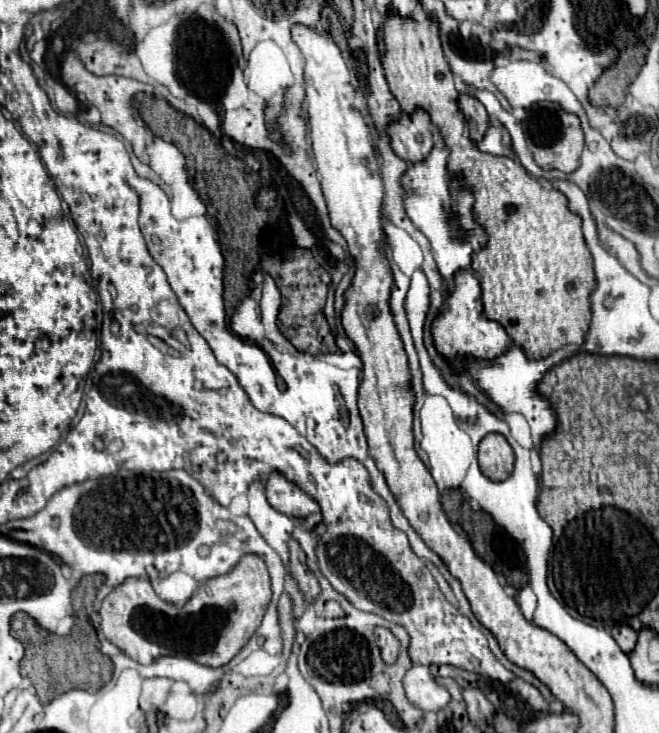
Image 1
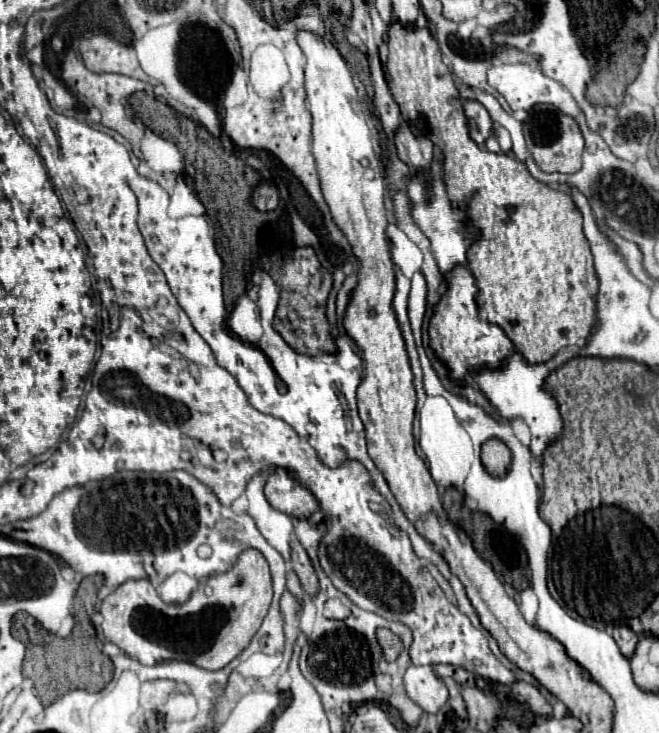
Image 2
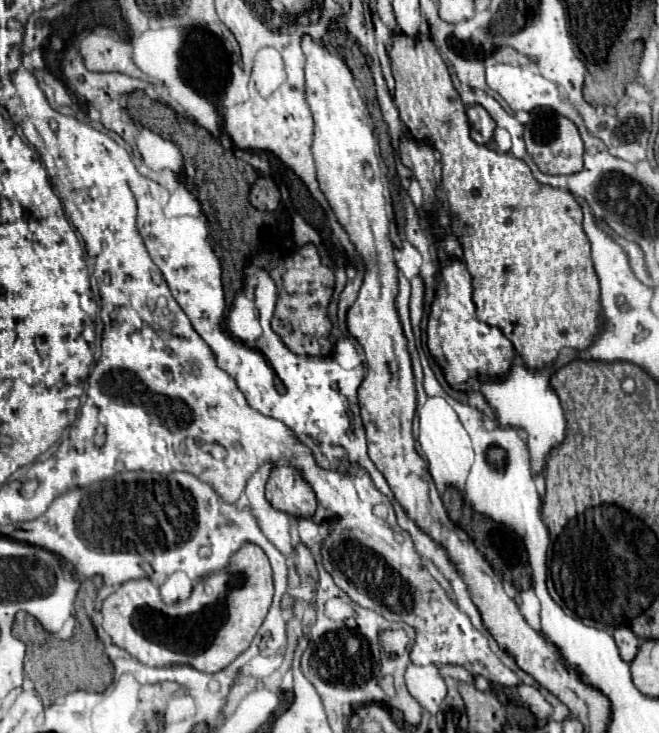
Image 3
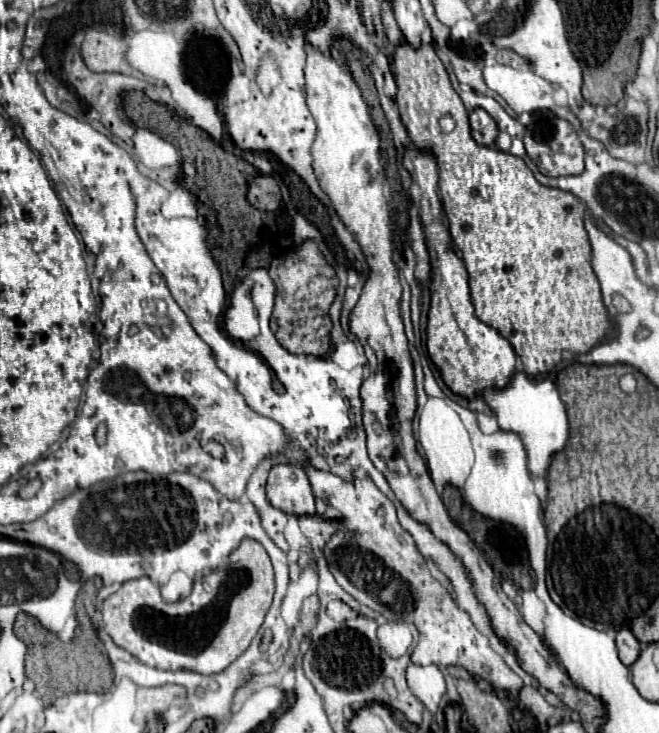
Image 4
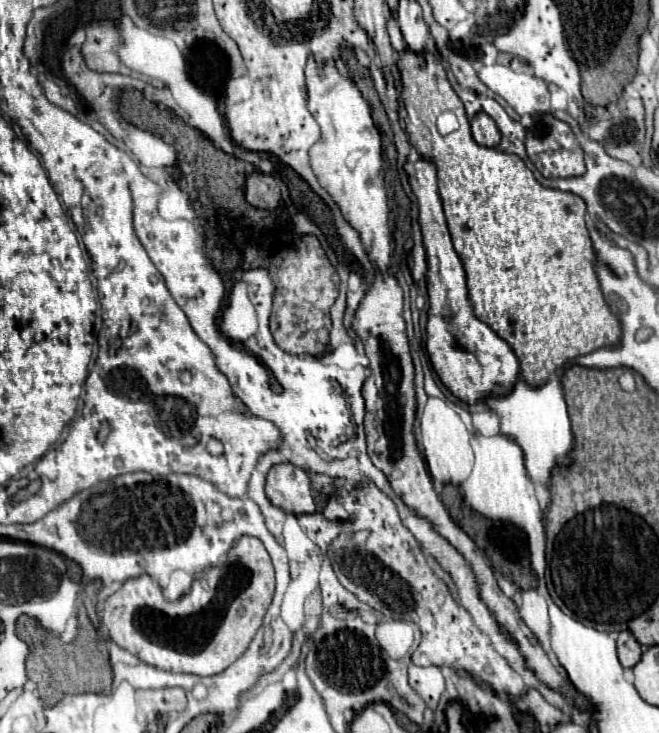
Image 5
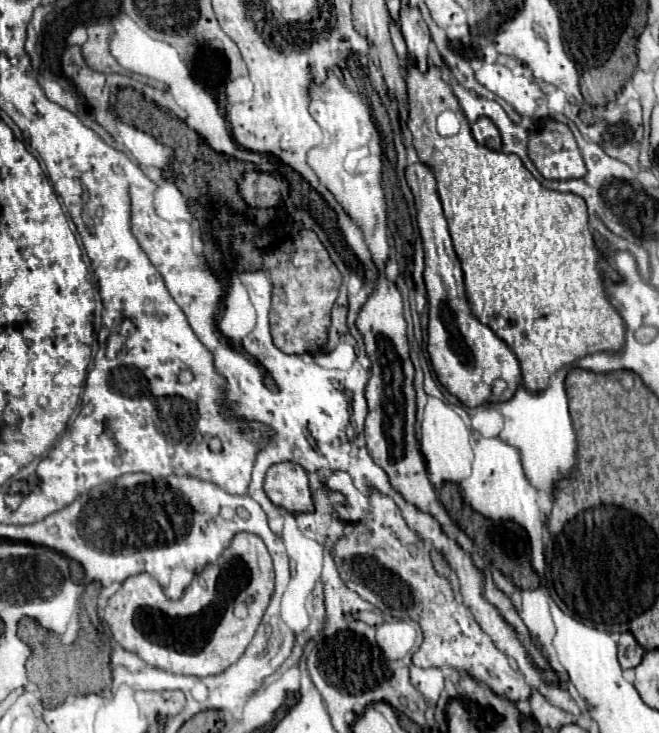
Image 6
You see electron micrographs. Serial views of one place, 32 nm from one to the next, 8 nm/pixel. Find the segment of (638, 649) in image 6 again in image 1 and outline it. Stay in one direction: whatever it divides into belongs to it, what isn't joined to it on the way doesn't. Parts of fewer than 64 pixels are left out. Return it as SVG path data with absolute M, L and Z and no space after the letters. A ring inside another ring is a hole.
M614 626L612 628L612 638L618 642L618 646L630 654L634 650L634 644L638 640L638 634L630 626Z

